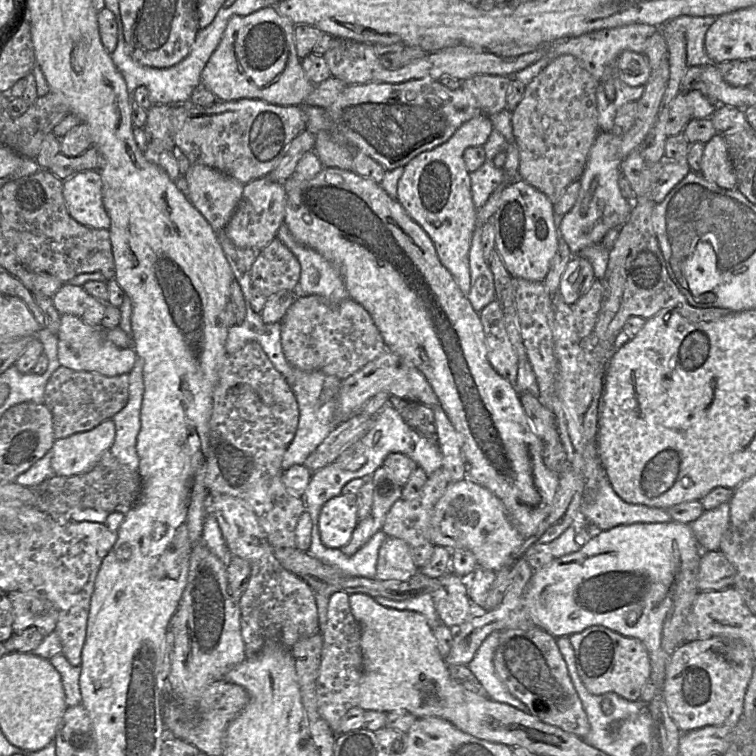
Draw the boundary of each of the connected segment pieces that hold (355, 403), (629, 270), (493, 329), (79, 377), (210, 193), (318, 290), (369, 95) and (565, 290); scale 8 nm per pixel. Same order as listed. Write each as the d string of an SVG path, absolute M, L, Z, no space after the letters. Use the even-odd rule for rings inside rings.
M387 350L363 366L358 372L341 381L336 398L335 425L346 421L356 412L360 411L370 398L380 392L387 393L390 397L395 396L429 407L435 407L439 404L437 395L425 376L400 356Z
M650 198L636 199L636 201L633 202L632 212L628 221L621 227L620 234L610 250L607 271L602 279L603 297L598 320L593 332L588 337L581 339L580 342L581 353L578 357L578 384L575 385L573 380L562 380L562 375L558 372L556 378L556 393L557 385L560 384L559 398L563 403L564 414L566 416L567 423L569 421L572 421L573 417L577 416L576 412L580 415L584 415L588 410L595 395L602 396L604 389L604 375L608 363L612 355L614 354L614 342L620 332L623 331L623 327L630 317L638 316L644 318L645 320L648 320L659 313L662 309L673 308L688 321L692 323L701 323L715 322L723 319L730 313L733 313L729 309L725 308L695 308L687 302L686 298L679 291L679 289L669 276L664 256L662 254L657 236L653 229L652 213L656 205L657 204Z
M497 300L492 301L481 312L487 358L493 369L515 386L518 373L518 356L509 340L503 311Z
M58 367L50 376L44 395L44 405L52 414L54 439L93 429L111 419L127 403L129 375L104 376L95 372L74 371Z
M202 164L190 165L185 178L193 206L216 233L224 230L241 199L244 184Z
M286 225L277 231L279 239L298 259L301 272L296 296L319 295L333 304L350 298L338 269L314 249L294 240Z
M431 78L409 80L398 84L348 85L326 110L350 144L378 162L385 171L404 167L420 153L445 143L463 123L481 114L474 97L462 87L452 90Z
M578 255L568 262L557 292L572 306L589 291L595 279L592 263Z

